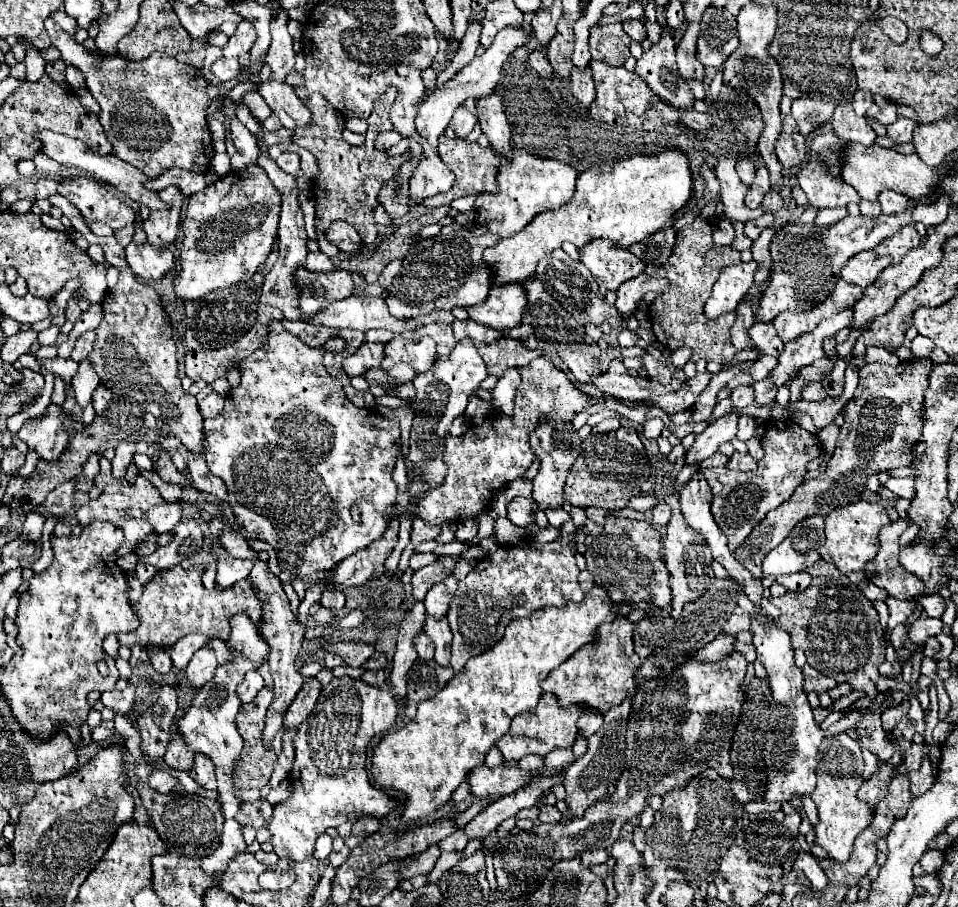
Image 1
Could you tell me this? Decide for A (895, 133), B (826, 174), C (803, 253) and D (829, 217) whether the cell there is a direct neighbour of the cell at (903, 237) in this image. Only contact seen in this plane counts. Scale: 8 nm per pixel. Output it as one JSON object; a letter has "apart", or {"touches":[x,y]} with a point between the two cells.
{"A":"apart","B":"apart","C":{"touches":[892,235]},"D":"apart"}

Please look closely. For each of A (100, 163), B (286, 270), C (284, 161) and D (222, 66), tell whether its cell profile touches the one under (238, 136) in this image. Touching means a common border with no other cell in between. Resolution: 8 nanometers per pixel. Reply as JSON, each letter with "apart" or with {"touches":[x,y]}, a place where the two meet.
{"A":"apart","B":{"touches":[259,152]},"C":"apart","D":"apart"}

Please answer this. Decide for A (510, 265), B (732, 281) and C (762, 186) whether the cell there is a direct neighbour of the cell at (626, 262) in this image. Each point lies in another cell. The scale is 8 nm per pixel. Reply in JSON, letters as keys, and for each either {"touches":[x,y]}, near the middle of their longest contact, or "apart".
{"A":{"touches":[608,240]},"B":"apart","C":"apart"}

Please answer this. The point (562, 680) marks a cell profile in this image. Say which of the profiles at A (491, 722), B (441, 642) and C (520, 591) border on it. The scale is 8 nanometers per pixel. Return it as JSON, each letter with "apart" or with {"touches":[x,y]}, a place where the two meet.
{"A":{"touches":[575,652]},"B":"apart","C":"apart"}

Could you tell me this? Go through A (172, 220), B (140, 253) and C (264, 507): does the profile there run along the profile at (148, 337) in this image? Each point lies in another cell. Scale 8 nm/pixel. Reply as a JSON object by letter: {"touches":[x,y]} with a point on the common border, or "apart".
{"A":"apart","B":{"touches":[132,269]},"C":{"touches":[205,435]}}

